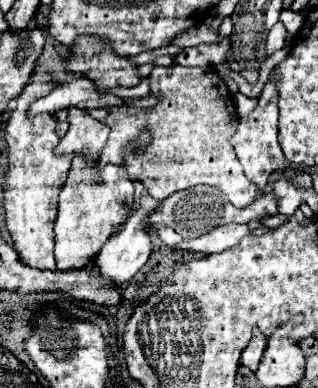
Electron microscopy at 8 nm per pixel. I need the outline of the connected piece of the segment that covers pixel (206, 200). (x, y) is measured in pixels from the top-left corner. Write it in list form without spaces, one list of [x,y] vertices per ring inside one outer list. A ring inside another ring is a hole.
[[[198,185],[198,187],[190,187],[186,191],[172,193],[168,199],[164,199],[162,205],[158,207],[158,211],[150,217],[150,223],[172,227],[184,239],[194,239],[194,237],[202,237],[202,235],[210,233],[214,227],[220,227],[220,225],[262,221],[266,215],[276,215],[276,213],[278,213],[278,199],[272,193],[270,195],[262,193],[262,195],[258,195],[258,199],[254,203],[250,203],[244,209],[238,209],[226,199],[226,195],[222,195],[222,191],[218,191],[210,185]]]

